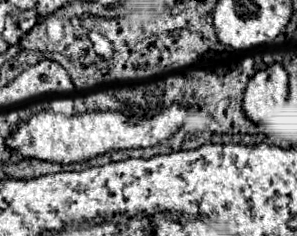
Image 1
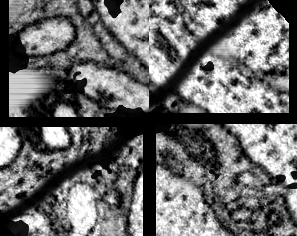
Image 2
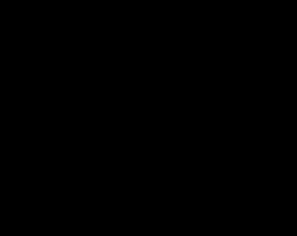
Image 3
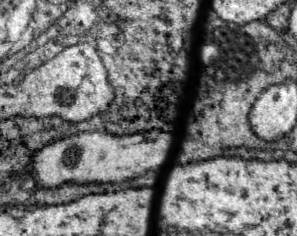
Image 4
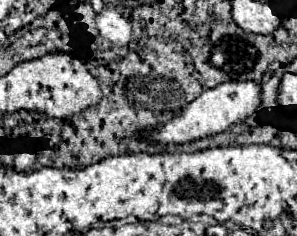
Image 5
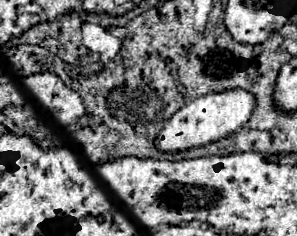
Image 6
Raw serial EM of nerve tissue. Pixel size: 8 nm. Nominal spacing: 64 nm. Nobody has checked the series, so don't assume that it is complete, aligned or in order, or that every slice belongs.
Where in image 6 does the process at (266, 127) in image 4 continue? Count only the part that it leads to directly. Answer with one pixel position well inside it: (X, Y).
(295, 80)

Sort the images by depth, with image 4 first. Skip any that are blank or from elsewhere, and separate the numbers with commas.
4, 1, 2, 5, 6

